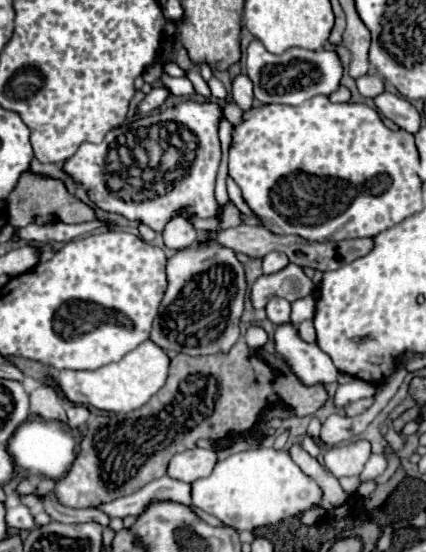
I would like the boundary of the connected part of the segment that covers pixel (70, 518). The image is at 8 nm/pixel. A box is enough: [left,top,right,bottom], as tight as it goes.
[40,493,108,525]

